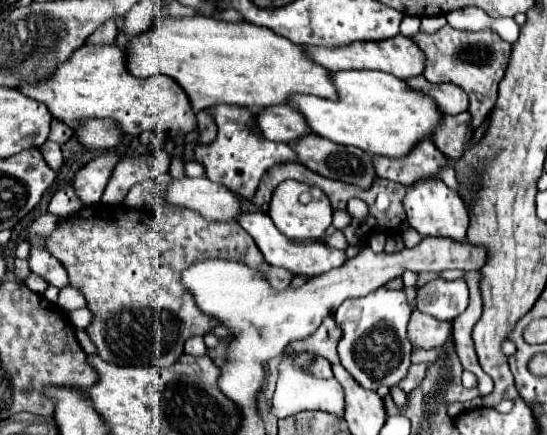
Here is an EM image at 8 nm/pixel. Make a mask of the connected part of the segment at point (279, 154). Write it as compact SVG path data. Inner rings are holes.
M214 105L208 107L208 113L216 121L218 135L212 145L195 145L195 158L206 167L206 177L210 181L228 187L232 193L250 199L266 169L276 163L296 161L296 153L288 143L274 143L262 137L262 133L254 125L252 111L242 109L238 105Z

